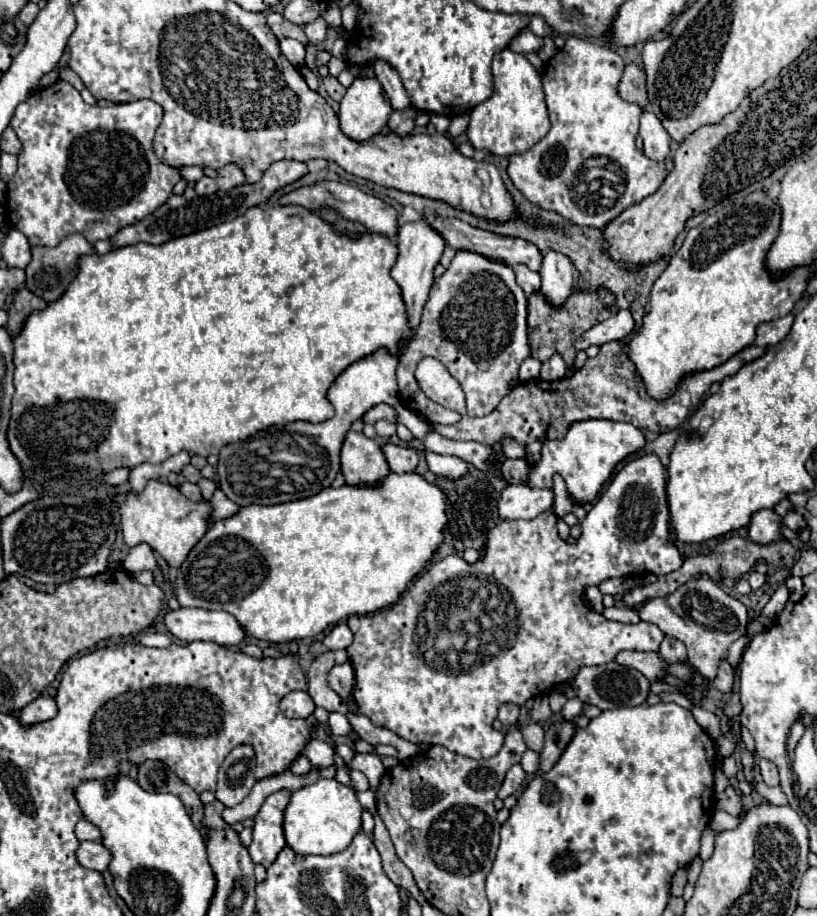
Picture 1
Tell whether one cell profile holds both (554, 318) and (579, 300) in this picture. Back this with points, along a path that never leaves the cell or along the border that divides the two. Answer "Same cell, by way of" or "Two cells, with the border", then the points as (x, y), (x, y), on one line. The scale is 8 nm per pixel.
Same cell, by way of (566, 321)

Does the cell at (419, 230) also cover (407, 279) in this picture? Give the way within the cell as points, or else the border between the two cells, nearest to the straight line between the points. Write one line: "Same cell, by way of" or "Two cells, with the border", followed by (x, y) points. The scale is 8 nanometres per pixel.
Same cell, by way of (414, 255)

